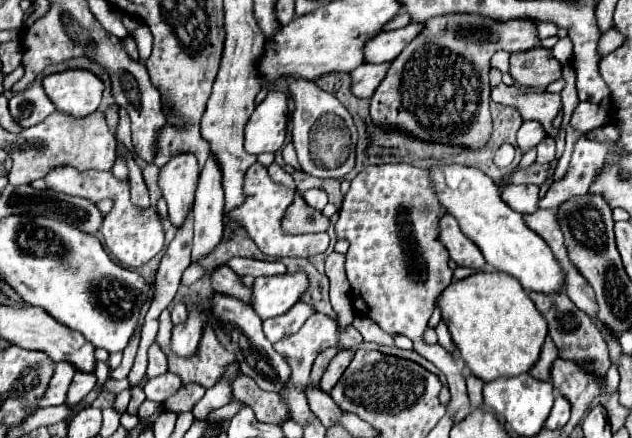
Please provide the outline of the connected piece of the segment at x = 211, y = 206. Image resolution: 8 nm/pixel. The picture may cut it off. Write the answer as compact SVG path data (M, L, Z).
M209 155L201 177L199 187L195 195L195 239L193 239L193 261L207 255L223 237L223 185L221 185L223 173Z

